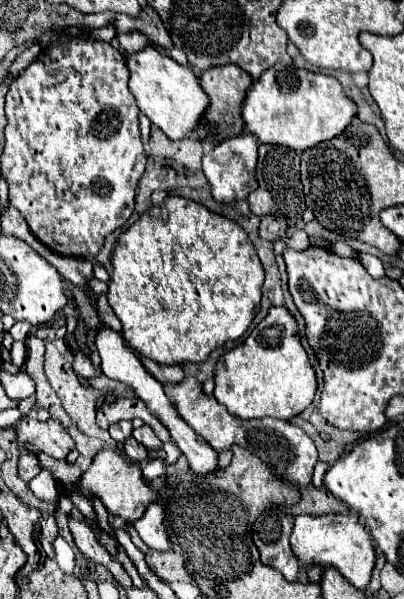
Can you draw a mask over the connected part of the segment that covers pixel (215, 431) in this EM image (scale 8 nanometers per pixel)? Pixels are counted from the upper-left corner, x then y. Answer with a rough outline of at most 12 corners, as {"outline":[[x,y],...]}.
{"outline":[[185,376],[163,384],[177,414],[217,452],[239,444],[299,490],[317,448],[295,424],[243,420]]}

